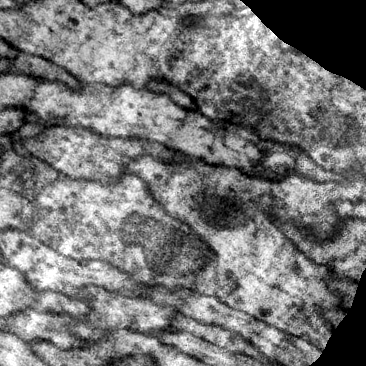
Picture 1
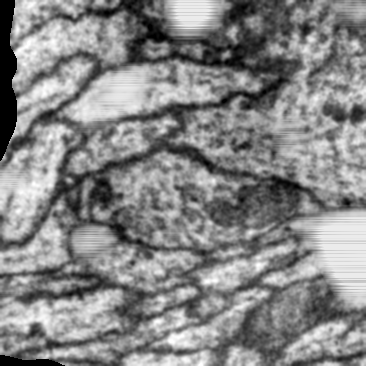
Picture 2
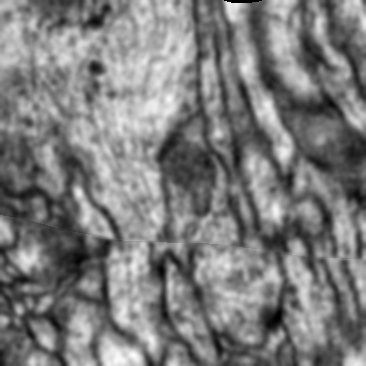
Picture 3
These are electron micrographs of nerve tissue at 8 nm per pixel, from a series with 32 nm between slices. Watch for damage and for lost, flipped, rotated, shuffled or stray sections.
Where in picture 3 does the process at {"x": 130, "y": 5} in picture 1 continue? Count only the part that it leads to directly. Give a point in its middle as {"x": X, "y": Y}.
{"x": 45, "y": 329}

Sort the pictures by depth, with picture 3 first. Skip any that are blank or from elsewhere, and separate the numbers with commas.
3, 2, 1

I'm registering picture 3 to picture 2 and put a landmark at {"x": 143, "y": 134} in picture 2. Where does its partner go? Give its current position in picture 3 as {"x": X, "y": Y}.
{"x": 179, "y": 285}

